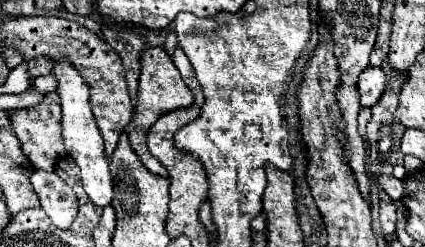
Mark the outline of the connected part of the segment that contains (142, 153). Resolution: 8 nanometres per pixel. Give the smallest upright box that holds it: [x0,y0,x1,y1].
[126,48,194,178]

